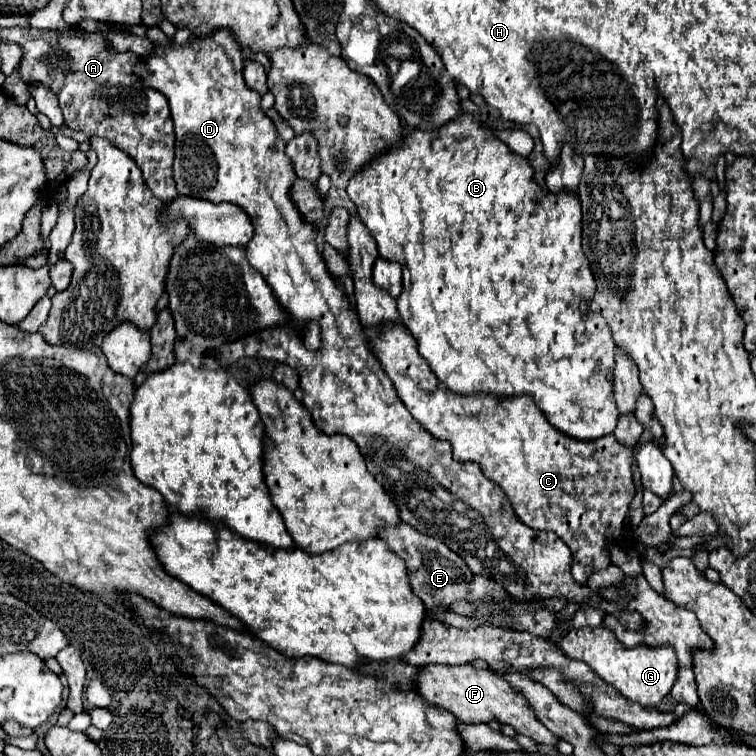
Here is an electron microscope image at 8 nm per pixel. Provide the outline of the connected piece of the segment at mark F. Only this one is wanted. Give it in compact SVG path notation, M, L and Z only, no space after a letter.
M470 663L466 665L426 665L420 671L420 679L416 683L422 697L440 709L452 711L462 723L510 723L518 733L532 737L544 745L558 745L560 737L552 735L534 715L532 707L528 707L528 699L518 695L510 683L504 683L504 677L496 675L490 669L476 669Z

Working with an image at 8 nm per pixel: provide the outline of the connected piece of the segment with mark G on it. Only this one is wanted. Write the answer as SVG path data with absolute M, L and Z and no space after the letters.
M582 627L568 631L560 640L560 648L565 655L584 661L590 665L590 669L608 685L616 687L626 699L640 703L642 707L656 707L670 691L672 683L676 681L678 661L674 655L674 649L664 647L624 647L608 627Z

